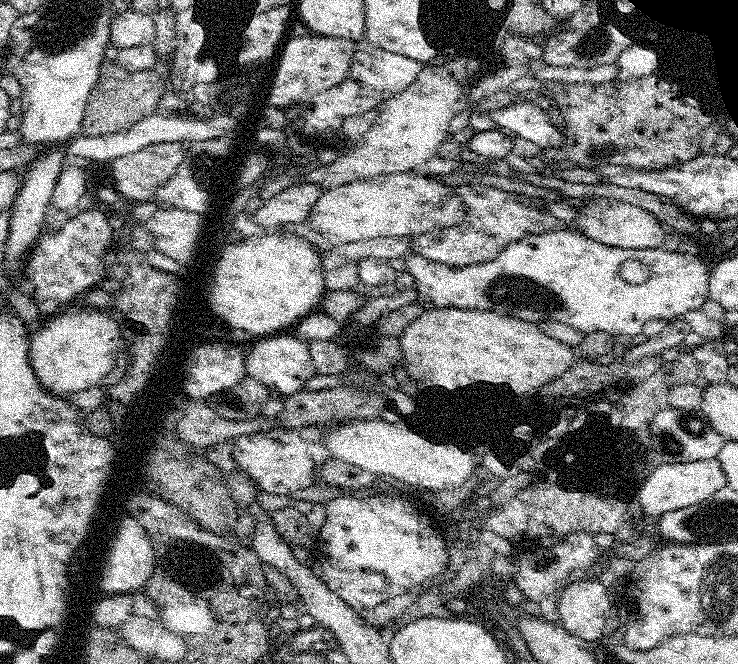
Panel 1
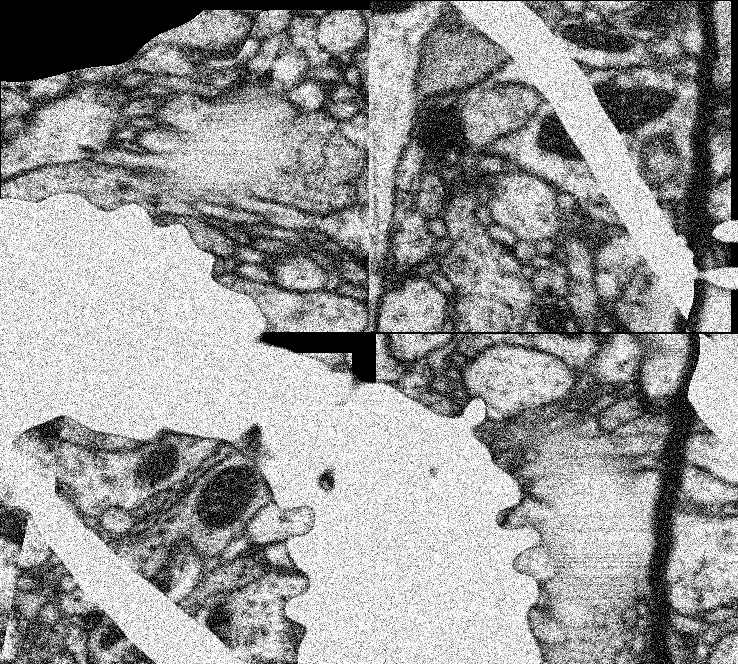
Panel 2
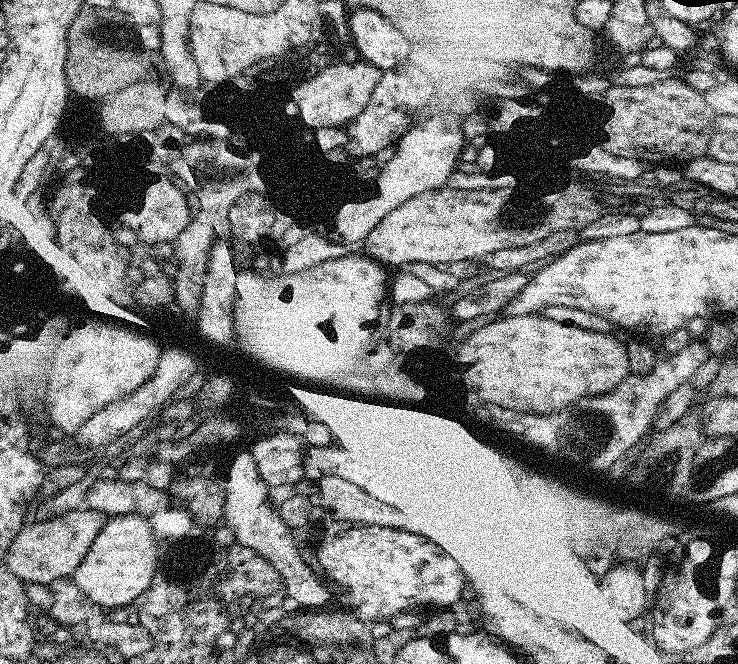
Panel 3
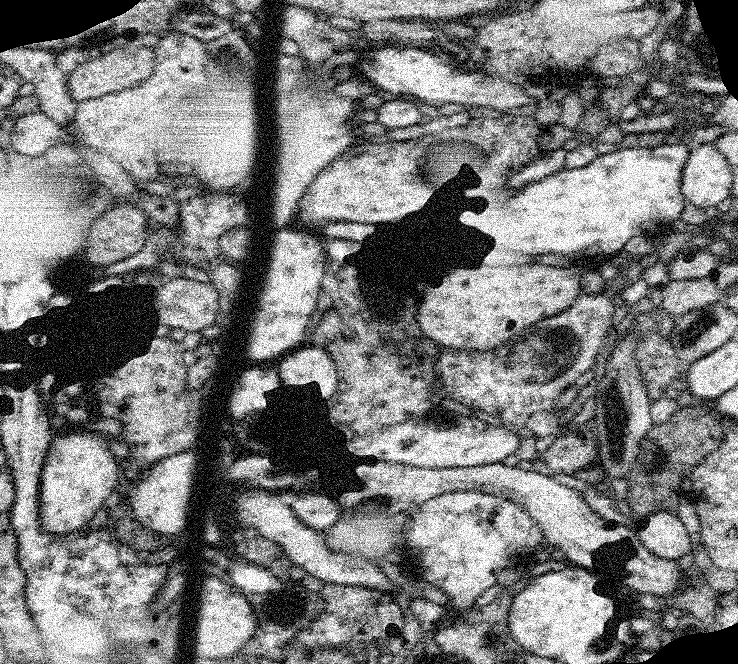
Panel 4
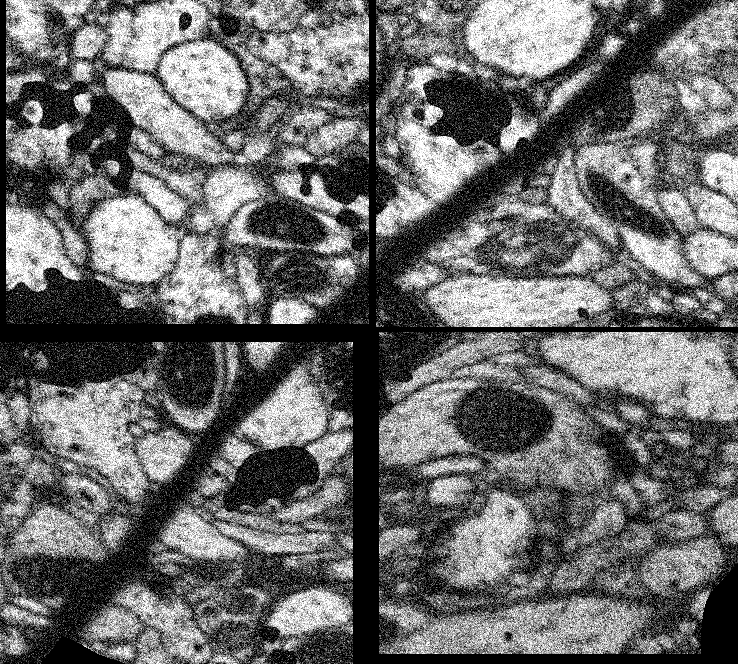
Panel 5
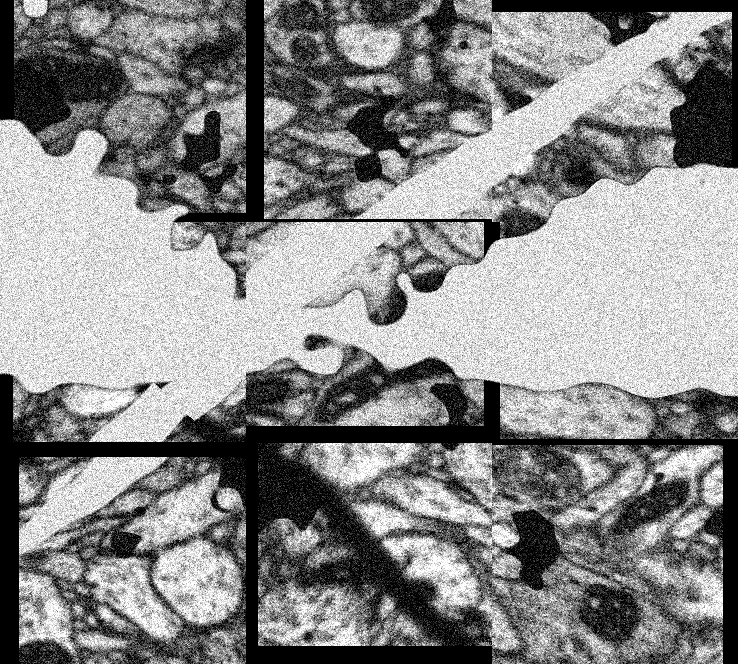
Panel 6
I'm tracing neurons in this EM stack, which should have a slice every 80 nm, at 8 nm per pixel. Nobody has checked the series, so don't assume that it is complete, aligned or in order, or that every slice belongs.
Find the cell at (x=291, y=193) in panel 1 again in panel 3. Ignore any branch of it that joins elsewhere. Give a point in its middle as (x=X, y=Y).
(x=312, y=249)

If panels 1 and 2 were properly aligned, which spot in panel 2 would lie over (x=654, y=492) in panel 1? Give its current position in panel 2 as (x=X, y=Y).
(x=256, y=525)

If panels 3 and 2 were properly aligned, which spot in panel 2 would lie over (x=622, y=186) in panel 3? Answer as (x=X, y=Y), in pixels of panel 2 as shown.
(x=272, y=234)

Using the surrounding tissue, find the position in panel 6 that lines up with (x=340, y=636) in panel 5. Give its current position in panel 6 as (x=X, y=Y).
(x=393, y=16)

